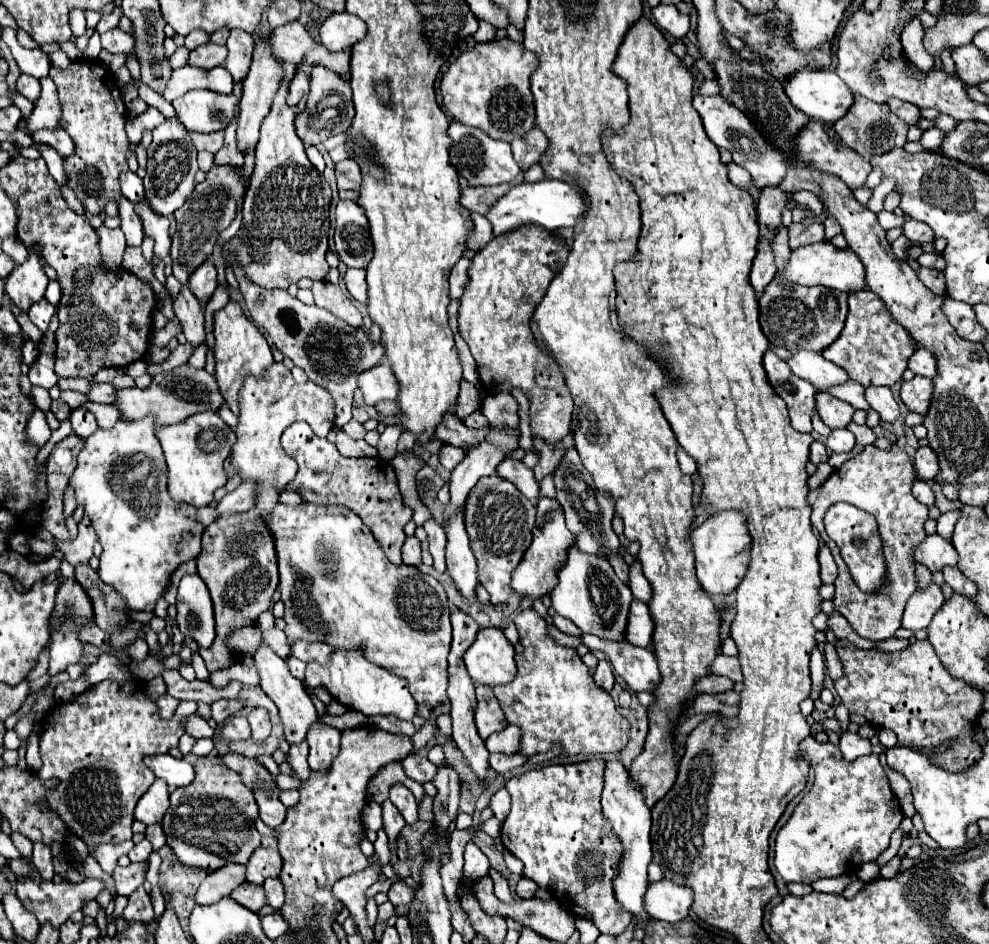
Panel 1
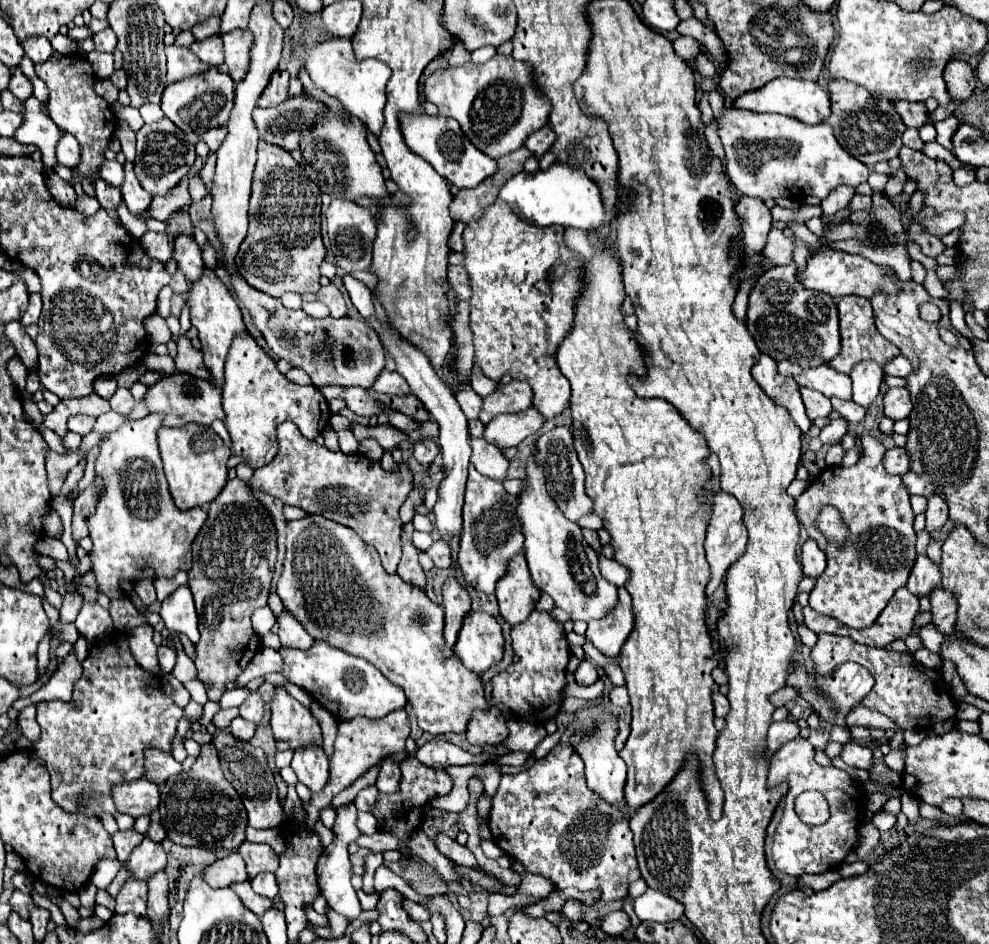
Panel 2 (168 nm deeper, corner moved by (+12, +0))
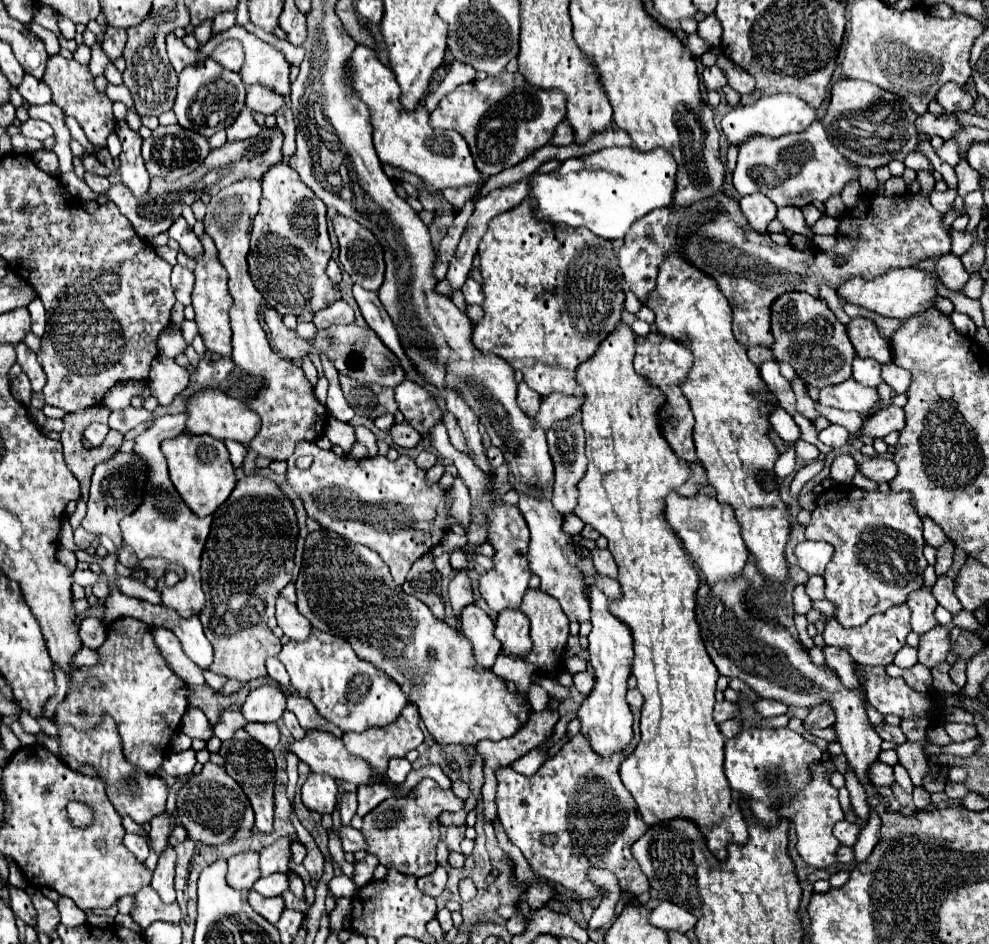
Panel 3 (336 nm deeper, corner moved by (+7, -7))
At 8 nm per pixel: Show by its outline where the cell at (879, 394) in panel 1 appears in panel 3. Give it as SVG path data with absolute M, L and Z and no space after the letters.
M856 356L852 364L852 378L868 388L878 388L878 384L882 382L882 366L876 360Z

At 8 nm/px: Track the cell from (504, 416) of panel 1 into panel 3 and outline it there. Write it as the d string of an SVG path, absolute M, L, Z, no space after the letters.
M524 382L518 384L518 406L520 406L520 410L526 416L534 418L536 412L538 412L538 408L540 408L540 402L542 402L542 396L538 392L530 390Z

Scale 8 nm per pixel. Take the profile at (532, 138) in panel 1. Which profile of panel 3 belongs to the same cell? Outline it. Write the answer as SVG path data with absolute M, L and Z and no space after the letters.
M560 122L550 142L552 142L554 146L566 146L566 144L572 144L572 142L574 142L574 136L572 136L572 128L570 128L566 122Z

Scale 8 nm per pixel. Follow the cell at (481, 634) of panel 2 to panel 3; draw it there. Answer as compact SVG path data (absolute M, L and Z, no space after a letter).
M470 604L460 614L462 634L472 642L476 662L482 668L492 668L500 654L500 640L494 638L494 622L476 604Z

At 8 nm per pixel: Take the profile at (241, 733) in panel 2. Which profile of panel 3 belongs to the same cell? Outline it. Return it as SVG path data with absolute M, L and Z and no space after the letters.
M248 722L244 726L244 730L254 738L258 740L260 744L264 744L266 748L274 748L280 740L280 732L276 728L276 724L258 724L258 722Z

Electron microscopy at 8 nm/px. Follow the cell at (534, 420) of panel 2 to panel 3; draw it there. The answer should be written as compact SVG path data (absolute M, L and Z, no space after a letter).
M554 392L546 398L542 398L542 406L534 418L534 424L540 426L542 430L552 428L554 422L564 420L572 416L582 404L582 396L566 396L560 392Z

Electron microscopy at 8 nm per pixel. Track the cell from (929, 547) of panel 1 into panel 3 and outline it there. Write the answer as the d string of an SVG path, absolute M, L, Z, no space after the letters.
M918 588L916 592L912 592L912 596L908 596L906 604L912 608L910 624L912 624L914 632L924 634L938 624L934 618L934 608L938 606L938 602L932 596L930 588Z

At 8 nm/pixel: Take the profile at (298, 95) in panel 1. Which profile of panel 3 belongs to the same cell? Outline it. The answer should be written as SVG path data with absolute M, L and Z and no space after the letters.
M248 86L246 88L246 106L254 112L262 114L276 114L282 106L286 106L288 98L280 96L278 92L272 92L272 88L262 86Z

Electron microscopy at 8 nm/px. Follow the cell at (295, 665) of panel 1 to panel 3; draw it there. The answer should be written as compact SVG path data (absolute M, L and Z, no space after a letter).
M268 658L266 660L266 670L268 670L268 676L282 682L284 686L288 686L288 672L284 668L284 664L278 660L278 658Z

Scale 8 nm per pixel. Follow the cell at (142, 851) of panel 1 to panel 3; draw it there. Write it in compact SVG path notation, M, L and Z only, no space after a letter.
M126 834L126 836L124 836L124 846L126 846L126 848L136 856L136 860L140 860L140 862L144 862L144 860L148 858L148 854L150 854L150 848L148 848L146 838L140 836L140 834Z

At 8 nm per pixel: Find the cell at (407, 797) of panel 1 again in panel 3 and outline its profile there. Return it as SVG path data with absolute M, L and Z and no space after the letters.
M392 758L386 770L386 776L388 780L392 780L392 784L402 784L410 770L412 770L412 764L406 758Z

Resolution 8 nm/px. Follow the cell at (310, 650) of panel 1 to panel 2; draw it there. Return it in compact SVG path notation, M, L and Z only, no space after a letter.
M283 611L277 617L277 623L279 623L279 637L283 647L309 649L313 645L313 637L303 629L303 625L289 611Z

